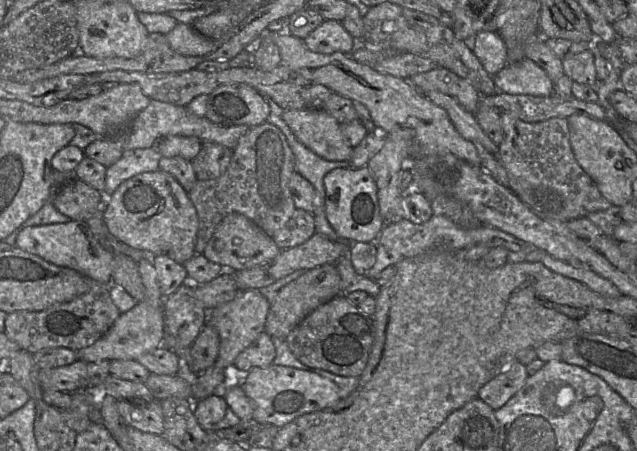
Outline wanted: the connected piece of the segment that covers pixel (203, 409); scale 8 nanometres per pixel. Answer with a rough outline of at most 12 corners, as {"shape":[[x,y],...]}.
{"shape":[[222,395],[193,402],[206,431],[231,428],[240,419]]}

